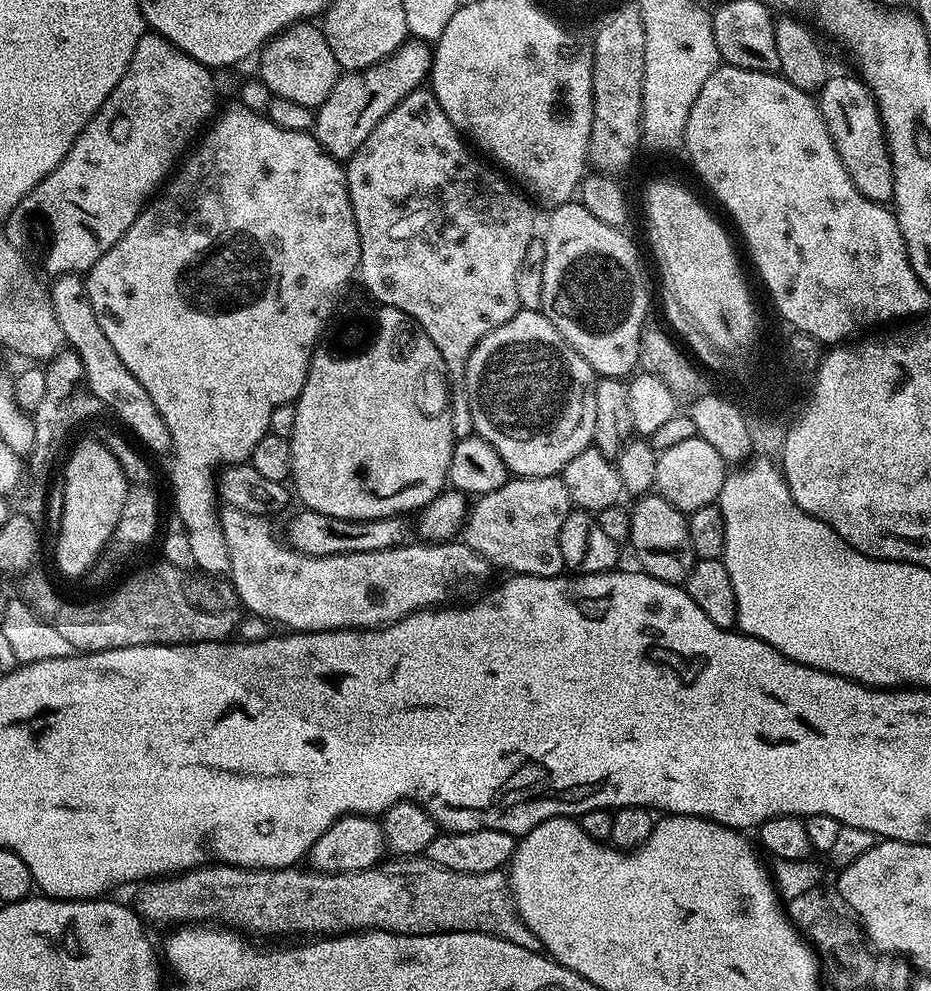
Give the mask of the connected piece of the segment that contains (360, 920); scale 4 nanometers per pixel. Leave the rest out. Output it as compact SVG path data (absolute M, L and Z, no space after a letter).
M396 858L391 861L393 864L387 864L387 862L381 863L379 866L374 868L368 868L365 872L334 872L331 874L325 874L323 872L318 872L315 870L307 870L308 872L299 872L301 869L296 866L291 866L288 868L234 868L231 864L221 864L219 862L213 863L211 866L201 866L199 868L193 868L187 872L181 872L179 874L172 874L169 875L167 878L156 878L153 879L151 882L144 882L139 885L135 889L136 892L136 904L134 903L134 908L137 913L149 925L152 924L172 924L171 926L200 926L203 925L205 922L224 922L220 920L229 920L231 927L236 930L243 930L245 933L248 932L316 932L312 934L351 934L354 932L367 932L369 930L375 930L378 932L397 932L398 934L402 934L403 936L429 936L430 934L438 934L439 932L481 932L482 934L486 934L487 936L497 936L498 938L502 938L506 942L514 942L514 946L522 946L522 950L534 950L535 952L541 951L540 940L536 935L528 929L527 926L522 922L522 918L516 912L516 906L512 902L512 890L508 882L508 877L505 875L503 871L498 872L483 872L482 874L474 874L473 872L455 872L454 870L446 870L442 866L438 866L437 864L432 863L431 860L427 858Z

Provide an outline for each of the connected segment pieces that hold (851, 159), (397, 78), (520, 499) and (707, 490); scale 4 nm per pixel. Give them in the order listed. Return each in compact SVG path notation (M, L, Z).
M832 74L820 88L818 103L826 130L830 130L830 138L838 150L838 158L842 158L842 166L846 166L846 174L850 174L854 186L866 198L887 205L894 190L892 155L888 152L884 119L880 116L880 107L872 97L872 91L859 75Z
M412 38L377 64L359 72L344 72L334 90L330 90L330 98L326 98L314 112L314 135L325 152L341 162L353 156L358 146L366 142L370 130L374 130L374 126L378 126L378 122L382 122L406 94L429 79L432 53L433 49L425 41Z
M560 476L510 478L502 486L498 486L498 490L490 490L490 494L475 497L468 519L464 522L462 540L470 546L470 550L487 560L493 569L505 568L505 573L518 576L540 576L543 572L558 576L565 571L560 545L562 522L566 522L568 513L573 508L570 494Z
M701 436L686 438L686 442L678 442L678 446L670 446L670 450L659 453L656 458L655 491L670 501L679 512L691 514L707 504L716 504L720 499L726 477L726 463L709 442Z

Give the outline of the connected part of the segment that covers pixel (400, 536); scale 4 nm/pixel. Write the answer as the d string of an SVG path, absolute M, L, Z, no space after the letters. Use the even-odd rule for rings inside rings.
M300 510L288 524L287 547L304 556L337 556L359 552L381 552L387 548L399 548L405 543L403 519L391 516L377 520L347 520L334 518L321 512Z

